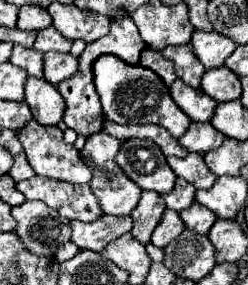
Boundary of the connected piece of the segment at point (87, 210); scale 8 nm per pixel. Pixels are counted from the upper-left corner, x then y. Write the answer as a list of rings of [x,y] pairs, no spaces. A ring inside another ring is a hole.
[[[33,176],[17,184],[27,200],[41,200],[63,218],[93,222],[101,218],[101,206],[89,184],[69,184],[53,178]]]

